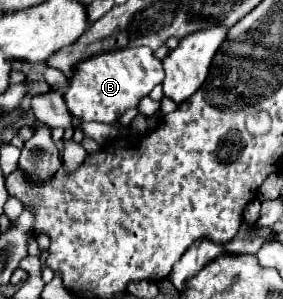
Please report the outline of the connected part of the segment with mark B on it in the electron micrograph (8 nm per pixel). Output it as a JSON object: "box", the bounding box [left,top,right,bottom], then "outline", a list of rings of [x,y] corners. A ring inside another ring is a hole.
{"box":[64,47,164,123],"outline":[[[148,47],[112,49],[74,65],[68,91],[64,93],[64,101],[70,113],[76,115],[80,121],[116,123],[126,109],[136,107],[144,95],[148,95],[158,83],[162,83],[162,79],[164,67],[162,61],[154,57],[152,49]]]}

